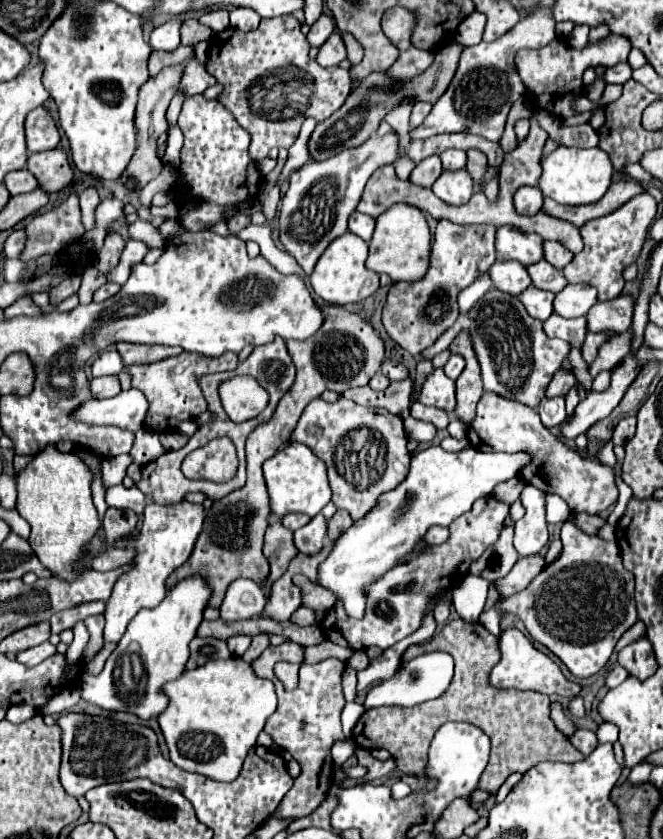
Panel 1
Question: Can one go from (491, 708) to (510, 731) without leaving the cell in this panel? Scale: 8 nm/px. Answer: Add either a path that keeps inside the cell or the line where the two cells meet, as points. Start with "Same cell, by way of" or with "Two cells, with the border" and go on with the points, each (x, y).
Same cell, by way of (497, 723)

